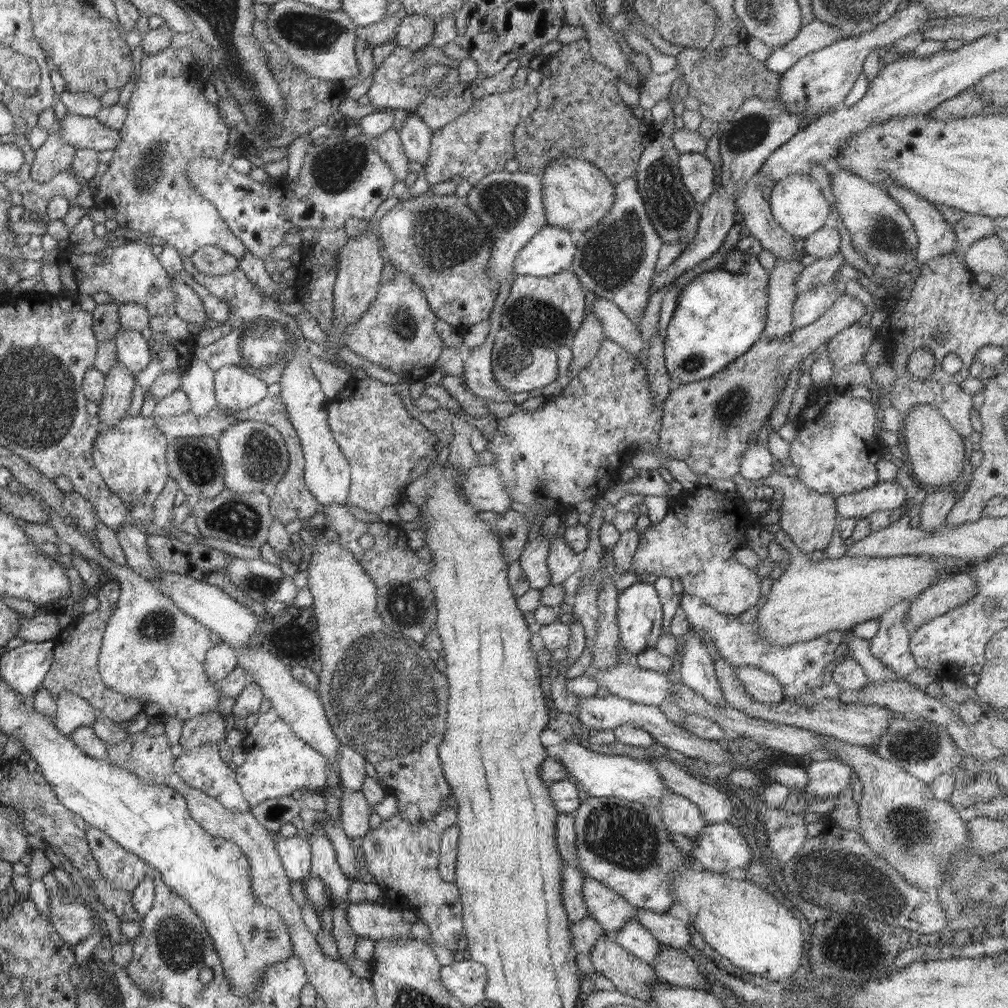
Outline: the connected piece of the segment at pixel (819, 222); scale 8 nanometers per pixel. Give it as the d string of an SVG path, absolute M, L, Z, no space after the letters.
M790 174L774 184L768 198L776 222L799 242L824 227L824 222L832 210L831 202L820 189L812 185L810 178L808 174Z

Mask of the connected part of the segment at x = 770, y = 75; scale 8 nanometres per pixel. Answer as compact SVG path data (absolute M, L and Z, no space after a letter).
M734 45L724 47L726 55L724 59L718 60L715 52L708 56L706 60L703 60L704 66L698 66L694 68L690 74L684 74L684 78L690 76L690 82L686 84L692 84L692 97L700 100L700 111L699 113L703 118L710 118L719 124L722 124L725 121L729 121L740 109L742 104L753 97L758 97L760 99L778 99L780 96L780 86L779 82L781 81L782 75L777 72L772 72L767 69L767 66L764 62L754 59L745 45Z

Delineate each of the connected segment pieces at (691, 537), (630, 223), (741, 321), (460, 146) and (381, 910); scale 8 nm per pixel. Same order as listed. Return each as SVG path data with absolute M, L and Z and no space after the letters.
M699 486L685 491L685 495L694 502L676 504L672 510L668 509L662 522L649 526L641 534L636 552L632 557L630 572L634 574L653 573L658 577L666 576L670 580L680 579L686 595L698 596L722 614L738 617L752 608L761 598L762 580L758 577L757 570L752 571L735 557L735 552L746 542L747 530L757 527L761 521L750 512L742 498L736 499L737 494L738 492L727 494L714 491L708 486Z
M634 176L615 186L615 201L610 213L600 224L579 235L576 254L570 266L585 290L614 302L636 325L647 307L655 264L659 259L660 247L665 244L646 214L644 200L638 189Z
M760 264L746 273L731 273L717 267L694 277L682 289L664 339L665 367L675 385L710 378L763 338L769 275Z
M529 85L518 90L512 86L510 91L474 100L466 113L462 113L444 128L433 133L429 157L424 164L429 184L464 178L475 185L491 172L504 171L506 161L514 158L515 126L530 116L538 104L537 90Z
M366 902L346 904L346 920L356 937L376 942L383 939L402 939L410 934L413 919L396 906Z

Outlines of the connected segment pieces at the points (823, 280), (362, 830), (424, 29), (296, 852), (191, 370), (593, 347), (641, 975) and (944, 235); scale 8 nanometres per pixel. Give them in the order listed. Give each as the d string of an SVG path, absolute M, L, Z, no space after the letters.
M839 252L830 258L816 259L814 263L804 267L795 280L797 294L813 288L813 286L820 286L832 281L834 274L839 273L840 267L845 262Z
M340 789L339 808L342 808L339 820L344 832L351 838L368 834L373 804L360 791Z
M408 15L396 28L394 44L415 53L432 42L432 34L437 24L432 17L426 15Z
M280 834L275 842L276 850L282 864L292 882L303 883L311 872L311 846L309 839L303 834L284 837Z
M198 358L183 371L180 388L188 395L189 412L194 416L208 415L210 411L217 409L214 373L214 370Z
M588 313L586 319L582 321L580 328L571 338L571 349L573 357L569 364L570 378L574 378L586 365L596 356L601 344L606 340L603 326L600 321Z
M614 937L598 938L590 950L590 961L596 972L614 982L619 992L654 1005L650 988L661 983L655 970L644 960L626 952Z
M886 181L883 184L885 191L898 201L898 204L902 207L902 210L910 217L913 222L913 227L919 241L919 246L915 254L915 262L918 266L924 266L932 258L940 257L942 255L954 255L955 254L955 234L953 231L953 225L944 220L944 217L934 203L926 200L924 197L918 196L914 191L909 188L903 187L894 181Z

